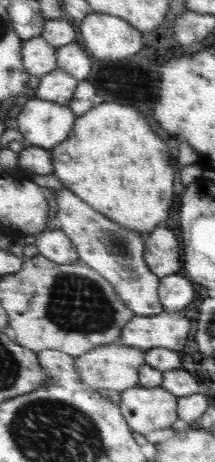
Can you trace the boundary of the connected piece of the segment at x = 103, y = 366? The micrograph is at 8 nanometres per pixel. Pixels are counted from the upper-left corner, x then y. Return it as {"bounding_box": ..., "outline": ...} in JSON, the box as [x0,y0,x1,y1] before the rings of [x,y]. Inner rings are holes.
{"bounding_box":[73,342,145,392],"outline":[[[113,342],[111,346],[97,346],[85,354],[79,354],[73,360],[73,368],[75,368],[79,382],[83,386],[89,386],[95,392],[99,392],[99,390],[123,392],[123,390],[135,388],[139,384],[139,372],[137,370],[143,364],[145,364],[145,352],[143,350],[121,346],[117,342]]]}

